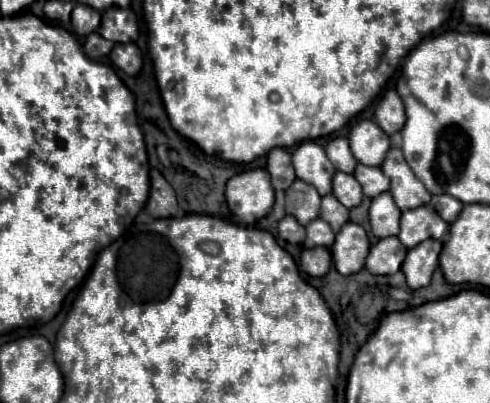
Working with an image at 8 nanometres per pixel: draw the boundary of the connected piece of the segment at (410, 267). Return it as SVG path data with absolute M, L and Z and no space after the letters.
M427 239L419 243L415 249L407 253L407 259L403 261L403 273L407 277L409 289L421 289L429 285L433 271L439 265L439 253L443 249L443 243L437 239Z

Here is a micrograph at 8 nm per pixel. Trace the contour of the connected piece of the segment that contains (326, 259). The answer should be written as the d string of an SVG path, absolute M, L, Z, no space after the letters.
M327 247L303 249L301 253L301 269L311 277L323 277L329 271L331 253Z

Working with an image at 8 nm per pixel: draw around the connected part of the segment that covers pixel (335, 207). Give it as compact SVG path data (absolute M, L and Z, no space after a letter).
M333 195L323 197L319 215L321 215L321 219L325 219L331 225L331 229L335 229L335 233L349 221L349 209L343 207Z

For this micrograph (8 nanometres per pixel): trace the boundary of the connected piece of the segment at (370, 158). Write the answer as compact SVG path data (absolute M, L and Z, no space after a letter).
M369 119L359 121L351 129L349 145L359 163L375 165L375 167L379 167L383 163L383 157L385 157L387 149L391 147L389 135L383 133L383 129L379 129L379 125Z

